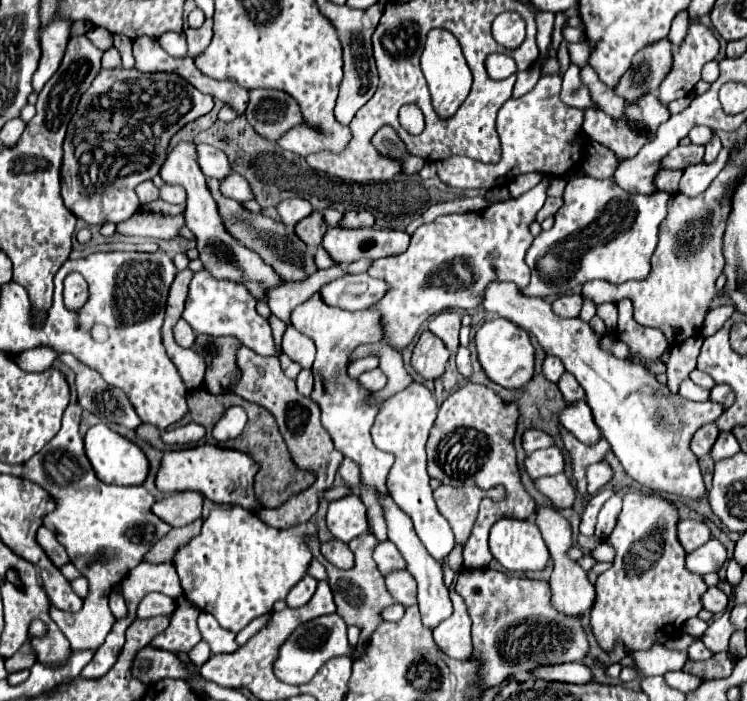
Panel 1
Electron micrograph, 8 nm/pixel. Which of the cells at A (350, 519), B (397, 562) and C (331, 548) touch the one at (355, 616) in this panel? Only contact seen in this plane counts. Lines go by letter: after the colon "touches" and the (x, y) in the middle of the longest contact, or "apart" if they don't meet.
A: touches (358, 535)
B: touches (375, 560)
C: touches (343, 568)

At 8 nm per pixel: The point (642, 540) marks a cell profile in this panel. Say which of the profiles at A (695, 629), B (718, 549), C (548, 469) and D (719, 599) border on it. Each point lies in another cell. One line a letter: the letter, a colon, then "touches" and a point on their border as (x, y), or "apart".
A: touches (686, 621)
B: touches (688, 569)
C: apart
D: touches (701, 598)

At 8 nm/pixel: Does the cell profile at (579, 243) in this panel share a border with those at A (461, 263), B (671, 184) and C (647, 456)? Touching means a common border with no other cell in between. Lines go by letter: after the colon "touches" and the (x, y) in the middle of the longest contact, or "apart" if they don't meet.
A: touches (527, 264)
B: touches (664, 190)
C: touches (530, 296)

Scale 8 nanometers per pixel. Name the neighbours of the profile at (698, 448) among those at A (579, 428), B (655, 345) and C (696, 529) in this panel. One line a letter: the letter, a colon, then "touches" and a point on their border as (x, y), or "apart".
A: apart
B: apart
C: apart

